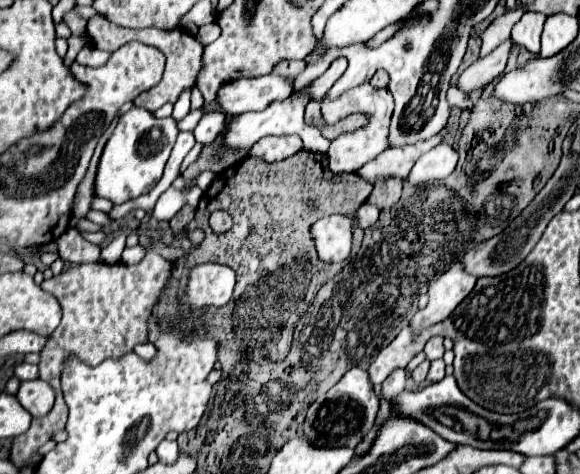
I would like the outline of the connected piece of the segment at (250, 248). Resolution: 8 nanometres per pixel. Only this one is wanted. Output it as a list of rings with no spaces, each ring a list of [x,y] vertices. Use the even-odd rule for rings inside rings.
[[[298,151],[288,159],[266,163],[258,157],[246,157],[234,167],[222,171],[208,193],[196,207],[196,217],[188,225],[198,227],[206,233],[202,245],[188,253],[186,263],[172,267],[172,277],[168,279],[162,297],[158,297],[153,313],[160,319],[176,317],[180,293],[186,283],[188,267],[198,263],[224,263],[236,271],[236,287],[232,301],[224,309],[210,307],[206,314],[209,330],[200,329],[200,337],[220,341],[218,361],[222,363],[222,373],[226,375],[234,363],[238,363],[248,345],[252,345],[252,357],[272,357],[284,359],[290,351],[292,333],[300,315],[308,309],[318,289],[342,271],[350,259],[340,264],[328,264],[318,259],[316,247],[312,245],[310,227],[322,217],[334,214],[354,217],[356,211],[368,201],[372,185],[360,175],[334,175],[328,169],[328,159],[322,153]],[[312,203],[312,209],[304,205]],[[224,209],[234,217],[234,227],[222,235],[212,233],[208,217],[212,211]]]

